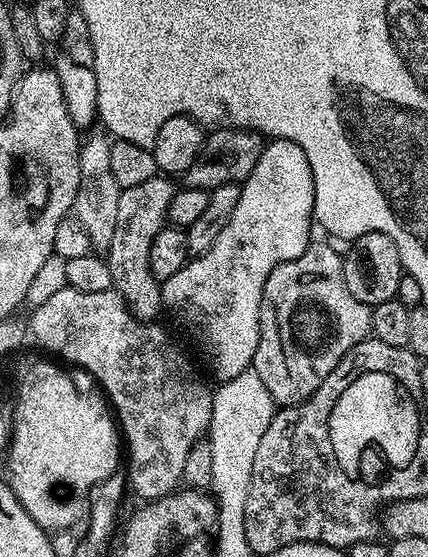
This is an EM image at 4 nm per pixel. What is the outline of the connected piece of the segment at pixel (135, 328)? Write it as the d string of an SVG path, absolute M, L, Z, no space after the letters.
M66 286L31 313L31 338L33 335L46 350L61 355L56 356L61 360L77 363L92 379L100 376L99 386L105 391L103 394L118 420L126 444L126 472L131 494L136 494L140 501L171 495L181 486L190 449L207 436L212 420L213 392L200 380L199 373L180 352L179 345L159 327L159 322L137 319L115 289L82 293L82 289Z

